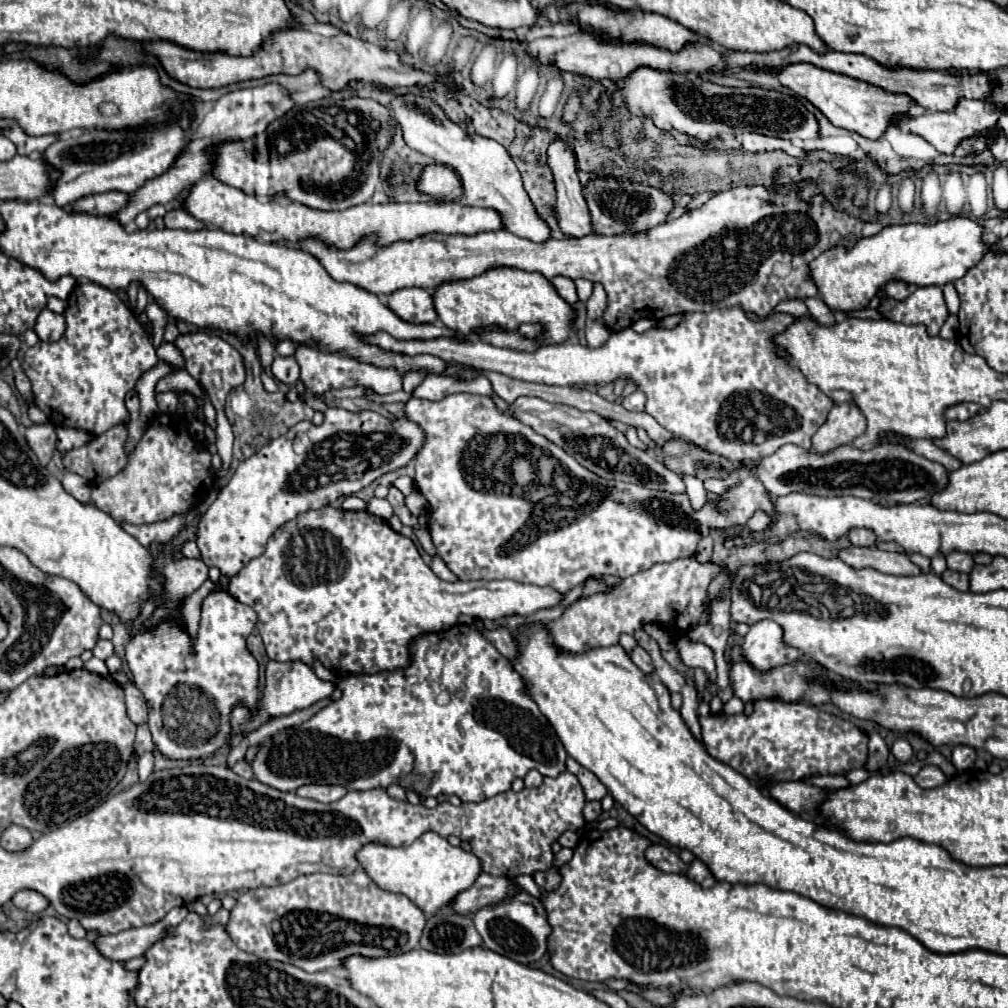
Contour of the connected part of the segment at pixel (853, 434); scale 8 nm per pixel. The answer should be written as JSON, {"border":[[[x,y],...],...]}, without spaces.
{"border":[[[853,402],[835,404],[827,422],[813,436],[813,452],[829,452],[841,444],[855,440],[865,432],[865,416]]]}

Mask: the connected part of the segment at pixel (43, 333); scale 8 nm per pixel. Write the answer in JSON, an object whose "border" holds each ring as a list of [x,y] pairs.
{"border":[[[43,308],[41,316],[37,316],[37,324],[33,326],[33,330],[35,330],[35,334],[39,336],[41,342],[59,340],[65,332],[65,318]]]}

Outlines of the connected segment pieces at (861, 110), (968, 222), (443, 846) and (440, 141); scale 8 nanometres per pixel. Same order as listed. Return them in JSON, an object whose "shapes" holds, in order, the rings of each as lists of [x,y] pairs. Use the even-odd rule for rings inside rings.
{"shapes":[[[[791,64],[775,72],[775,78],[779,78],[787,88],[797,92],[799,96],[807,98],[813,106],[817,106],[831,120],[831,124],[845,130],[853,130],[871,140],[881,138],[885,130],[893,126],[893,116],[907,114],[909,108],[915,106],[915,100],[909,96],[885,92],[883,88],[873,88],[873,84],[865,84],[863,80],[821,70],[813,64]]],[[[965,216],[929,226],[887,226],[871,238],[859,238],[851,248],[833,246],[823,252],[809,262],[809,278],[817,286],[821,300],[833,312],[863,310],[869,306],[871,298],[891,280],[915,286],[943,286],[959,280],[989,250],[989,246],[985,246],[981,240],[981,232],[981,224]]],[[[427,832],[411,846],[401,848],[367,844],[357,852],[357,860],[379,888],[407,896],[425,914],[437,914],[441,908],[449,906],[455,900],[457,892],[471,888],[481,874],[479,858],[473,852],[465,852],[463,848],[451,846],[447,838],[435,832]]],[[[425,94],[393,96],[389,110],[391,110],[395,126],[403,132],[403,140],[405,144],[409,144],[409,148],[433,158],[435,162],[449,164],[459,172],[463,180],[463,190],[465,190],[463,204],[491,208],[499,212],[505,220],[505,230],[513,232],[515,236],[527,238],[531,242],[549,240],[551,228],[547,226],[545,220],[539,218],[531,198],[527,196],[523,188],[517,166],[513,164],[511,156],[505,152],[501,144],[481,134],[465,132],[459,124],[449,120],[449,116],[443,112],[439,104],[435,104]]]]}

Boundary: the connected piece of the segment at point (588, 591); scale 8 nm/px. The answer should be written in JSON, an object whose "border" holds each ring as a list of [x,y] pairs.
{"border":[[[589,578],[585,584],[583,584],[583,592],[579,598],[585,598],[585,596],[591,596],[591,594],[597,594],[597,592],[609,592],[609,586],[605,580],[595,580],[595,578]]]}

